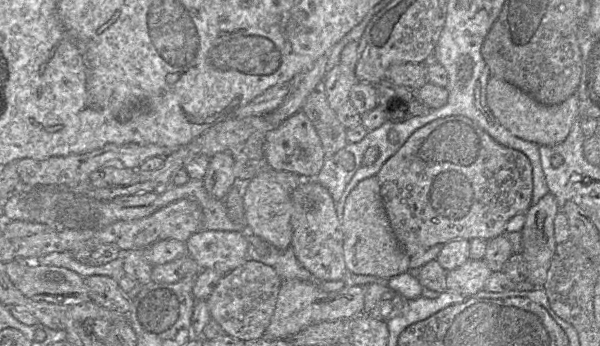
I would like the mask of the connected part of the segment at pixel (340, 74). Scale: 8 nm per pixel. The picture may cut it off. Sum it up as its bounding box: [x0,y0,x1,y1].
[324,62,358,111]

